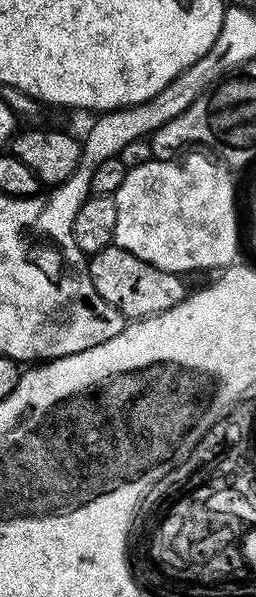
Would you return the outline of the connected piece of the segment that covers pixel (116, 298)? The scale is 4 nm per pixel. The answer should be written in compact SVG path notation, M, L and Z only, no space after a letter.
M109 247L93 253L89 257L88 267L92 286L96 286L96 294L108 302L108 306L116 306L127 321L146 320L150 316L158 316L161 312L172 310L188 295L188 287L177 272L160 270L148 262L140 262L136 254L128 254L123 248Z

